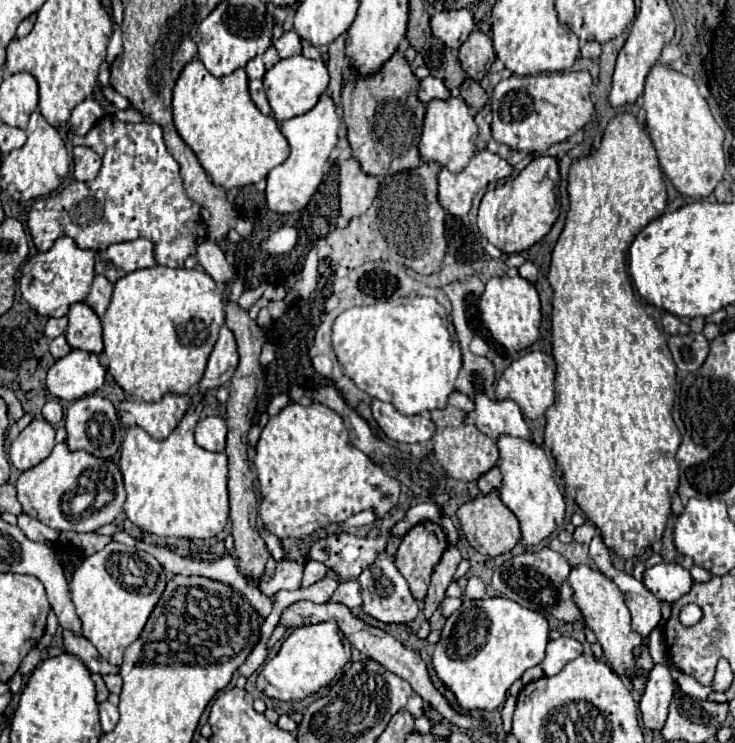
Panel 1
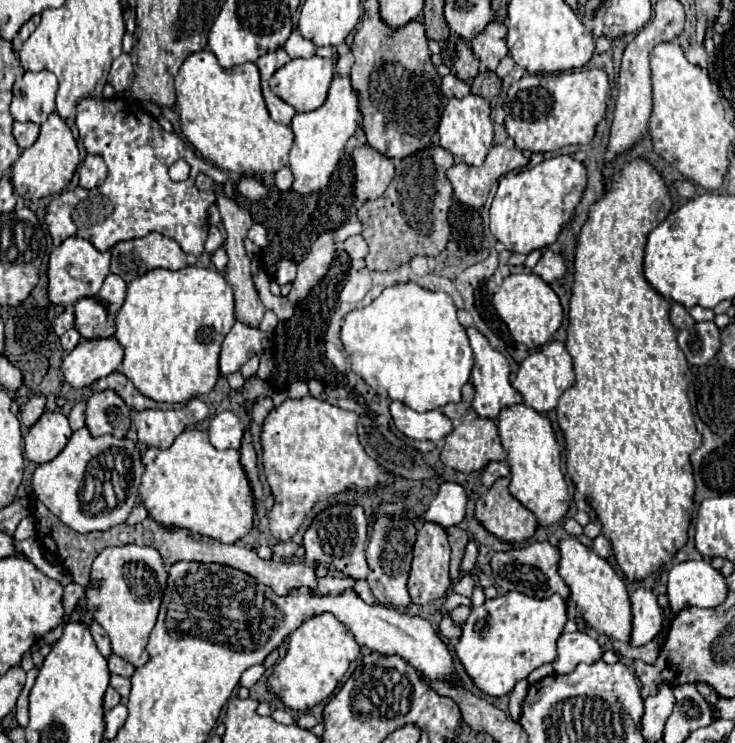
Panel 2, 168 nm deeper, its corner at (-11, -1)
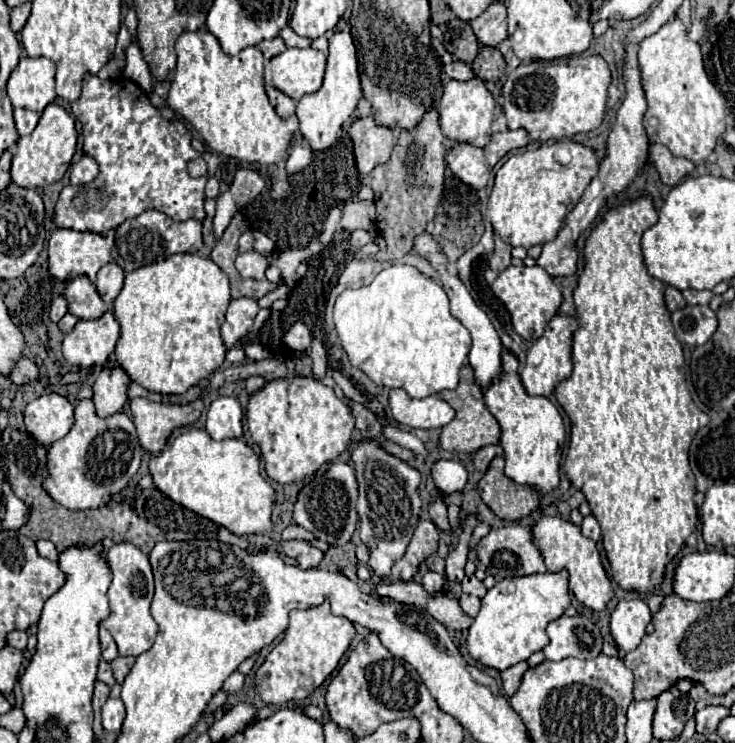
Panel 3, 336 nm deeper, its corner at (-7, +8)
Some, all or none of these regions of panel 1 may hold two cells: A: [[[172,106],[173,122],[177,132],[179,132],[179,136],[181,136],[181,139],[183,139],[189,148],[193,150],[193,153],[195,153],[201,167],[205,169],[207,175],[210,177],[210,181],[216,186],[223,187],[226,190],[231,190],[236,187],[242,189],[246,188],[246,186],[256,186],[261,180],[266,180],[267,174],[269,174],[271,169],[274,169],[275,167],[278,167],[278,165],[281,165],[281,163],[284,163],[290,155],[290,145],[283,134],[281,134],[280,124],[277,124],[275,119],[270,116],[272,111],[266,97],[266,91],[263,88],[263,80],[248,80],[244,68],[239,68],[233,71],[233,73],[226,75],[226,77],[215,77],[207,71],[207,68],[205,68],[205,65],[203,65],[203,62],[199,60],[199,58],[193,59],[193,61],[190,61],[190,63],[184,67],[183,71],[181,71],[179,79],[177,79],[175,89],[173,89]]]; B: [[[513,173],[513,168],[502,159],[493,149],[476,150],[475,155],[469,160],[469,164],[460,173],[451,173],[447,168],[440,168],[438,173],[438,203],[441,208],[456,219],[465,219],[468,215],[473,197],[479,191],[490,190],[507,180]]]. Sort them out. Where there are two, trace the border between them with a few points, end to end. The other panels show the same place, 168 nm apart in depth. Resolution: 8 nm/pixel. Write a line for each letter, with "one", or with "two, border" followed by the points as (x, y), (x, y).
A: two, border (248, 80), (247, 89), (252, 102), (264, 114), (269, 116)
B: one

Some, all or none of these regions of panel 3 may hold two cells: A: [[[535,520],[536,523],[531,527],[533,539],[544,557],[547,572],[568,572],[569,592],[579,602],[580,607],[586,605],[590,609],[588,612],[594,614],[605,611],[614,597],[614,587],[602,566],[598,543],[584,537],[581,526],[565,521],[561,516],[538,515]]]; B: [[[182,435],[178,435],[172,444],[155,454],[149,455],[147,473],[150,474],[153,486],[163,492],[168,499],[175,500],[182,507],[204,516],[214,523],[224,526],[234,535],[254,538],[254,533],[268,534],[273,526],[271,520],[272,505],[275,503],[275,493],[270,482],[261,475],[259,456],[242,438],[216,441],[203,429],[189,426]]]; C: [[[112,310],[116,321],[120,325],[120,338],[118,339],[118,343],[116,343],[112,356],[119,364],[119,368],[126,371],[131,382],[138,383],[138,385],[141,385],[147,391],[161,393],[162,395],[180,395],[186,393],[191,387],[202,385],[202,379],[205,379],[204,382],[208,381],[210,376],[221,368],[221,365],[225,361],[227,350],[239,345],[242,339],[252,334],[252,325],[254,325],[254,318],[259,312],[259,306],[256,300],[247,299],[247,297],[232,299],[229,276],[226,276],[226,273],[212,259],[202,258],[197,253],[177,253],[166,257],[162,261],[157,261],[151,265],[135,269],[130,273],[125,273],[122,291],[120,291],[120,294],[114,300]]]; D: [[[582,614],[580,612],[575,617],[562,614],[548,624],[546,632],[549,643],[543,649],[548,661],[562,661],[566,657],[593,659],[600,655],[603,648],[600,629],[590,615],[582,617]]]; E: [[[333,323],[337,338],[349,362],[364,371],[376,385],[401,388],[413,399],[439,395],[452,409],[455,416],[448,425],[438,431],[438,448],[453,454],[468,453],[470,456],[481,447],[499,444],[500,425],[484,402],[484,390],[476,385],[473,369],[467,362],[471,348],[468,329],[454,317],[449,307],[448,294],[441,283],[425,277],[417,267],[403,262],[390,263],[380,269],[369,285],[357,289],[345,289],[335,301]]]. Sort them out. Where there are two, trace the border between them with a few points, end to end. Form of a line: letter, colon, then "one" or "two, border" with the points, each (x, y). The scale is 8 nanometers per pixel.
A: one
B: one
C: two, border (232, 299), (227, 304), (224, 320), (219, 328), (226, 350)
D: one
E: two, border (467, 363), (458, 371), (456, 386), (452, 389), (441, 390), (437, 394)

